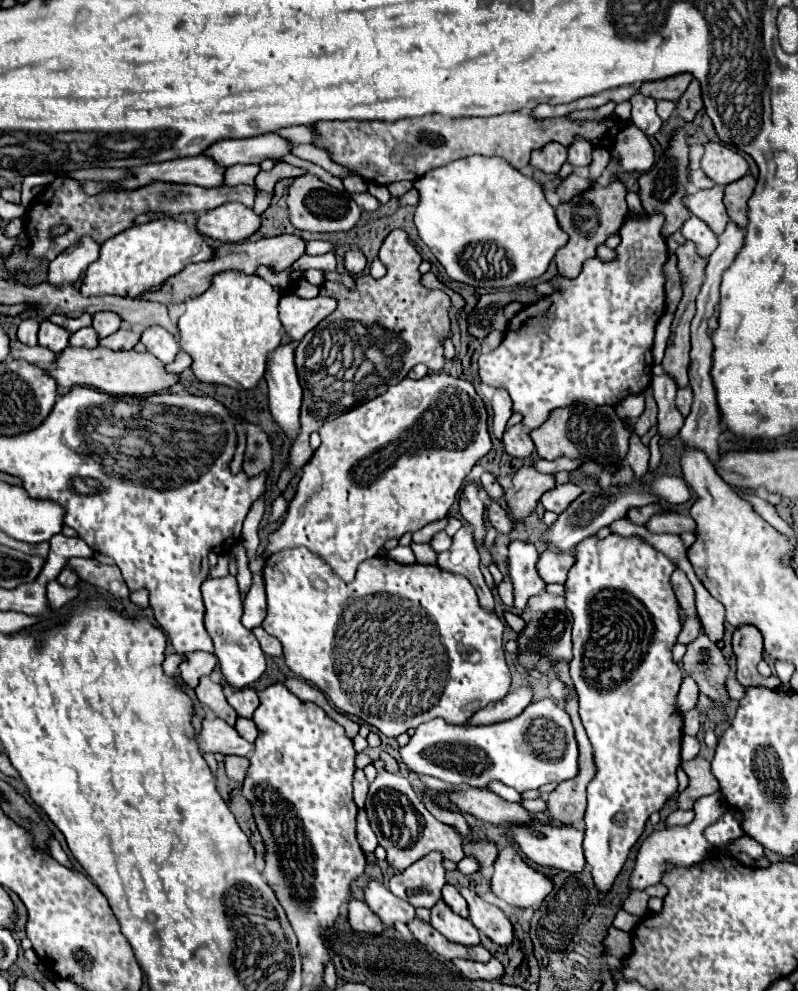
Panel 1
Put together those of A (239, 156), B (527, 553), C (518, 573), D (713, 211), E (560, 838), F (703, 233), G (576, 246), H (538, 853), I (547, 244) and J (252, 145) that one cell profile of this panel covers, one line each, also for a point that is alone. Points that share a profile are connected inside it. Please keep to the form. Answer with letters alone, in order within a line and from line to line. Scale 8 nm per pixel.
A J
B C
D
E H
F
G
I

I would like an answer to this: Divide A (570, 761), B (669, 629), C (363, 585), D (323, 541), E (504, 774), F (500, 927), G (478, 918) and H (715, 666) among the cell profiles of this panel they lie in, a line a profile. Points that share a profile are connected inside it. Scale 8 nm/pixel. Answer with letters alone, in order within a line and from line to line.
A E
B
C
D
F G
H

